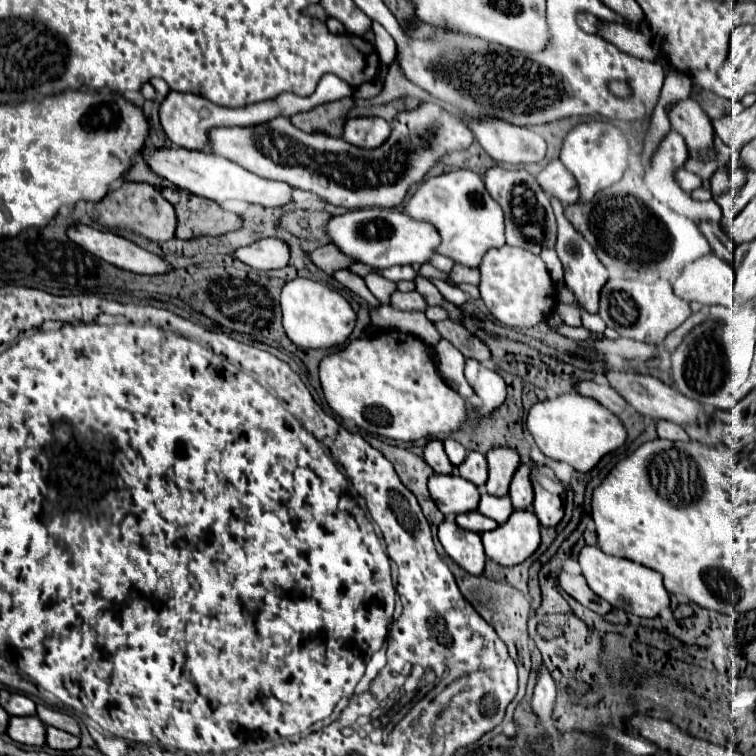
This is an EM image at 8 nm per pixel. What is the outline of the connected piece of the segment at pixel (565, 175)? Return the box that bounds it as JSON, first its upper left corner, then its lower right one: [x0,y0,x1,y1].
[536,160,578,206]

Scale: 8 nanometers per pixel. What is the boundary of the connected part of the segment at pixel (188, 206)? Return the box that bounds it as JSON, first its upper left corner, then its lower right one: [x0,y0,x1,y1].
[162,188,242,240]

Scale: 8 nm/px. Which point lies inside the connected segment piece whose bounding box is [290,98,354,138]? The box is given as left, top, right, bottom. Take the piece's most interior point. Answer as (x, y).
(329, 118)

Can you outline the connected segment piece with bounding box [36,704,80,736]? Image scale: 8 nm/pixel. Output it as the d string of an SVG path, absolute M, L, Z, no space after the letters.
M44 704L38 706L38 712L36 712L36 714L38 714L38 718L40 718L44 724L48 724L48 726L54 726L54 728L58 728L58 730L66 730L66 732L70 732L70 734L74 734L74 736L80 734L80 726L78 726L76 718L70 716L70 714L52 710L52 708L44 706Z

